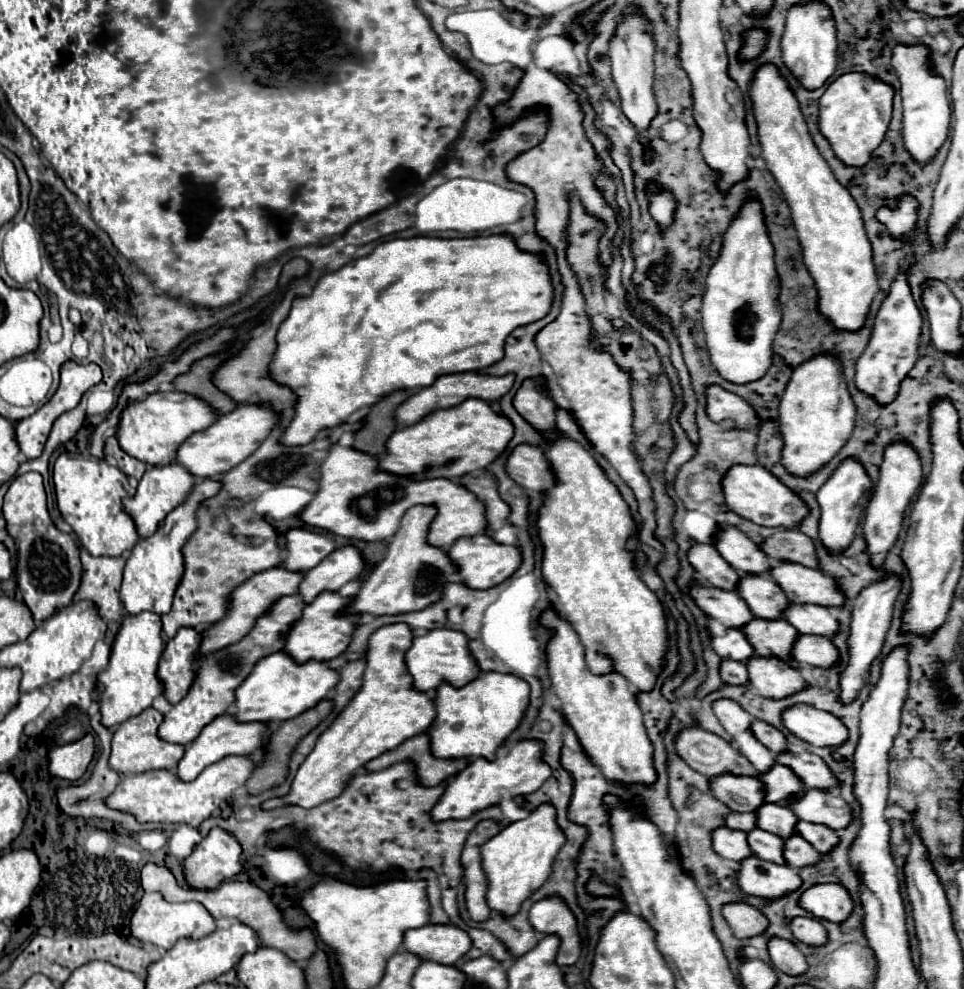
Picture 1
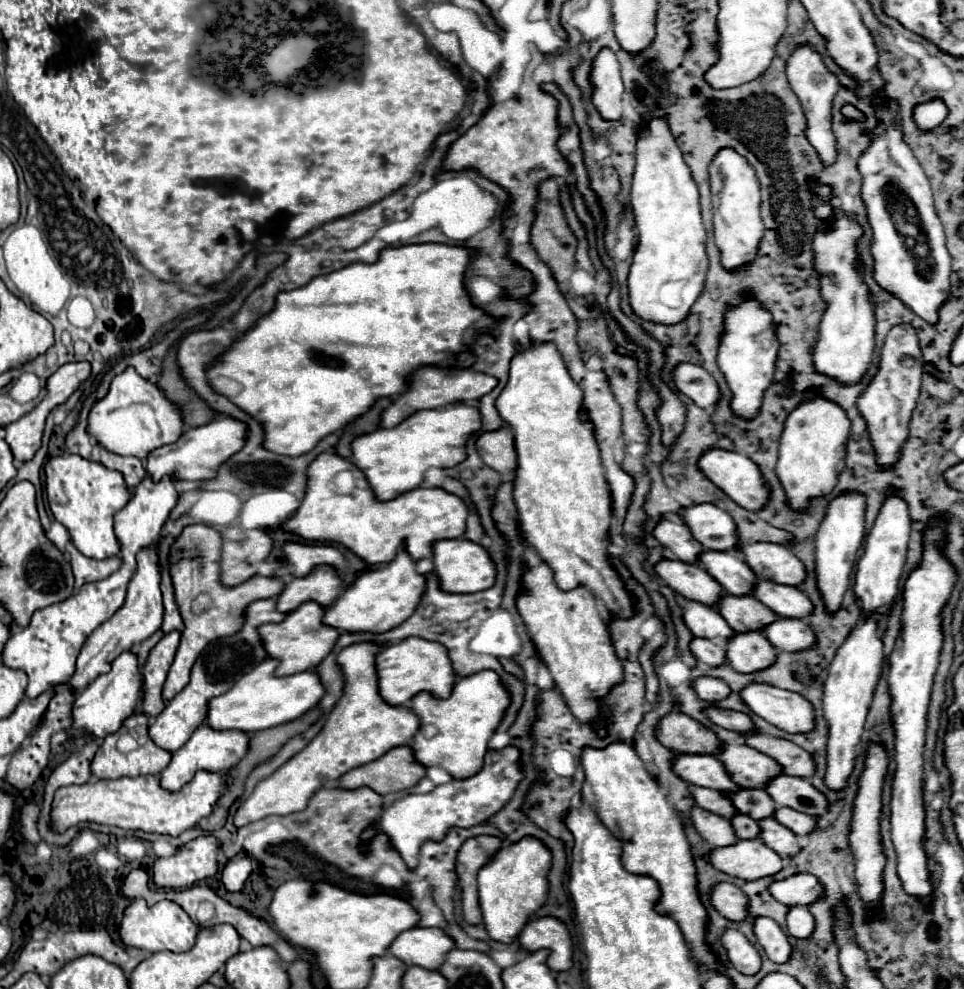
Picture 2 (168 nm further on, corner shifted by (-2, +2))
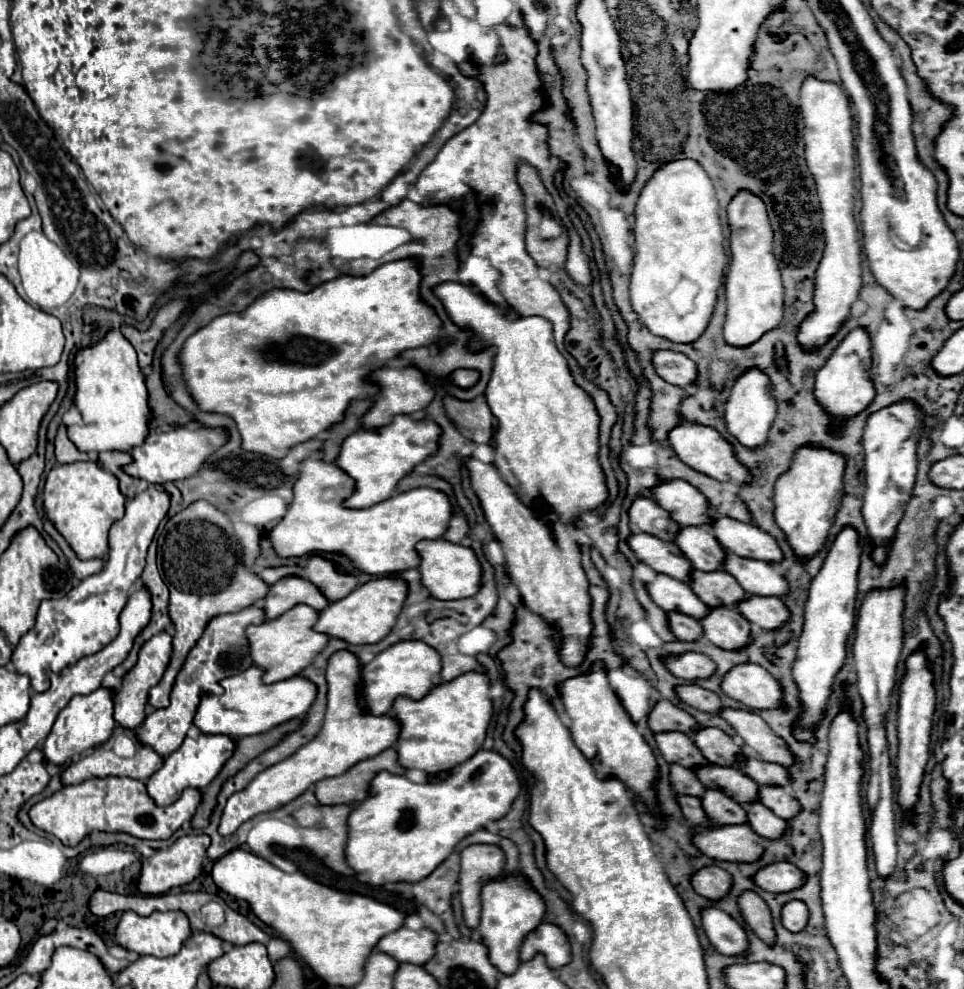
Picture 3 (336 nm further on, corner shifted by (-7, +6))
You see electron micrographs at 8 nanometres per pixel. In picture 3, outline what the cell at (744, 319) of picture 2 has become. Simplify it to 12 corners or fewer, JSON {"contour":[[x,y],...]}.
{"contour":[[746,369],[726,401],[726,427],[746,447],[766,443],[772,383]]}

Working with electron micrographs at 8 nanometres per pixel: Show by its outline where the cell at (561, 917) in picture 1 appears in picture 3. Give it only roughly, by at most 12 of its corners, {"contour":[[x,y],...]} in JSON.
{"contour":[[540,923],[526,935],[520,961],[536,953],[550,969],[572,961],[570,941],[554,923]]}

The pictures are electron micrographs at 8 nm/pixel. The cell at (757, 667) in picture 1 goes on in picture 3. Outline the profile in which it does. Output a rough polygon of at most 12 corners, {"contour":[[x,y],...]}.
{"contour":[[734,607],[712,609],[704,637],[726,651],[748,643],[750,623]]}

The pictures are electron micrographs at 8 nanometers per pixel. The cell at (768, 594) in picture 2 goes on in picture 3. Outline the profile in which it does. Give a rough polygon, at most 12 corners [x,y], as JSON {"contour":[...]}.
{"contour":[[728,553],[724,571],[750,595],[788,595],[770,563]]}

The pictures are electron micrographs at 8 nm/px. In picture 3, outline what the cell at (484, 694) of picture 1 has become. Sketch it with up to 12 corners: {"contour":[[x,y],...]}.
{"contour":[[490,679],[398,697],[398,761],[440,773],[480,751]]}

